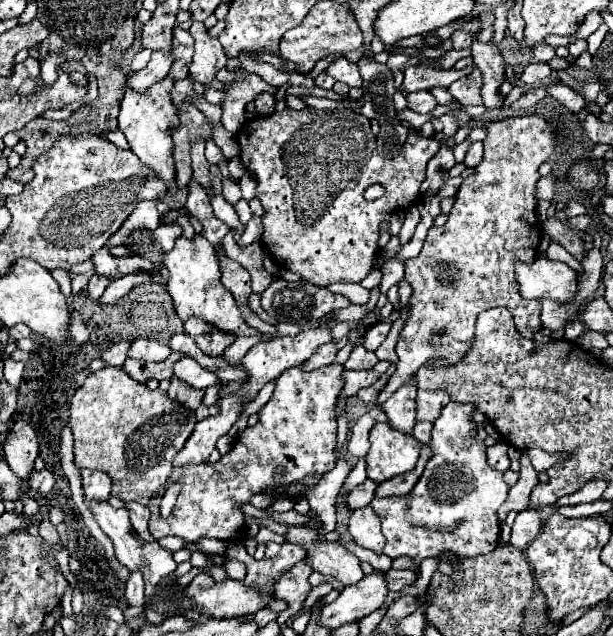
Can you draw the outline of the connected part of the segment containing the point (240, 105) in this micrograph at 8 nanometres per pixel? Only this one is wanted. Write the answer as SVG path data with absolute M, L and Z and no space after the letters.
M246 71L234 73L234 75L238 77L238 81L234 85L226 85L228 93L224 93L224 105L222 105L224 119L222 119L222 125L228 131L238 133L244 125L246 105L254 99L254 95L260 93L260 91L268 91L270 95L274 95L278 91L278 87L268 85L262 77L246 73Z

